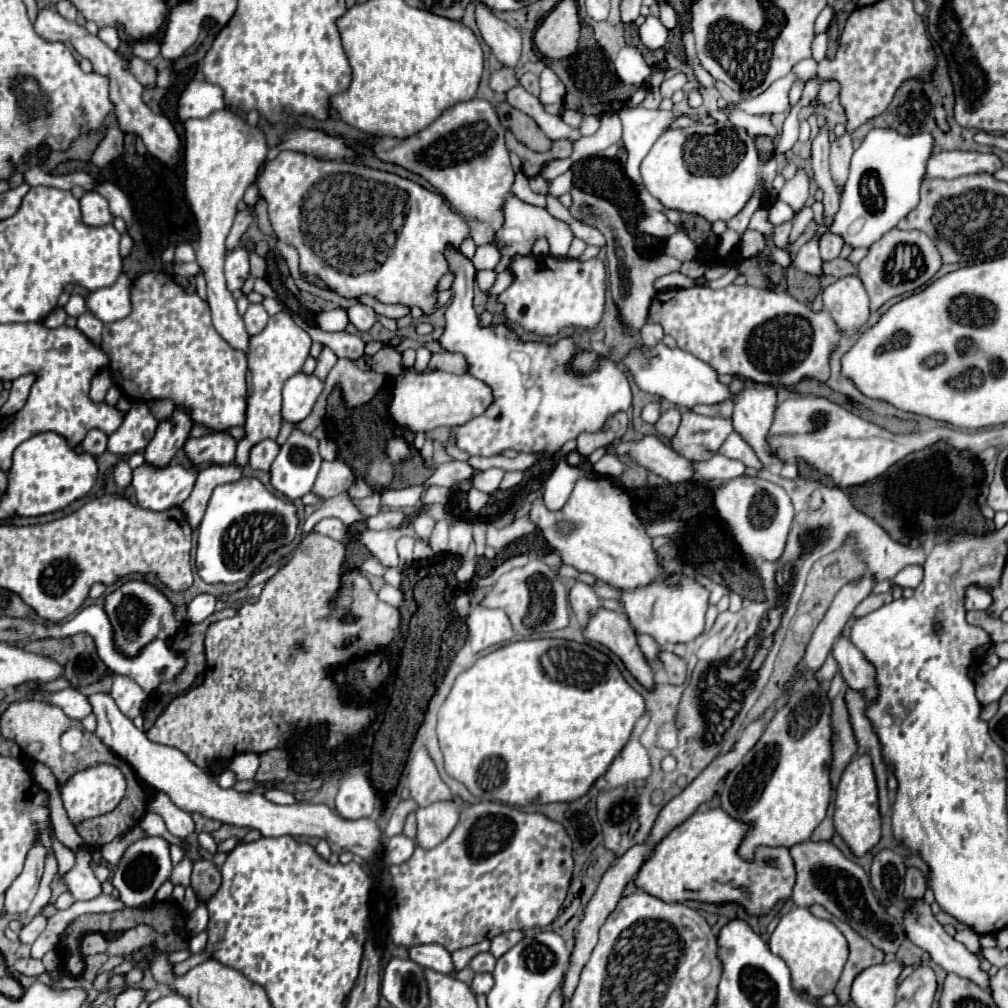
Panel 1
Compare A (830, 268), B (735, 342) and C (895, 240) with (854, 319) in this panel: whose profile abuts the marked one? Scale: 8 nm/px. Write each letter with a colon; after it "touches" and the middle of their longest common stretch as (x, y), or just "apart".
A: touches (847, 274)
B: touches (832, 319)
C: touches (866, 292)

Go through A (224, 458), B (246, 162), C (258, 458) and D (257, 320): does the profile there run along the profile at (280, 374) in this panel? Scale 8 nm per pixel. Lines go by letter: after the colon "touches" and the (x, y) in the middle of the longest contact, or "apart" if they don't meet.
A: touches (235, 452)
B: touches (248, 344)
C: touches (255, 444)
D: touches (262, 329)

